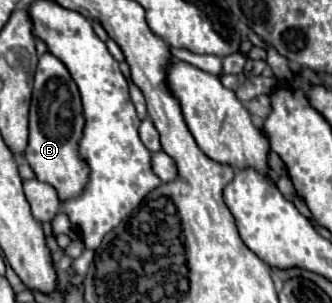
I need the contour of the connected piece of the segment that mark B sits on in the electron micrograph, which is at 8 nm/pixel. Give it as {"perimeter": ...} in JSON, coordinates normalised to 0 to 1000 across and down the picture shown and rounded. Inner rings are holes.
{"perimeter":[[[154,175],[123,182],[105,234],[105,281],[99,281],[99,327],[93,327],[87,472],[69,518],[93,545],[117,597],[136,597],[166,617],[184,663],[244,644],[262,611],[268,551],[256,545],[256,531],[232,498],[250,413],[256,393],[244,360],[244,320],[202,221]]]}

